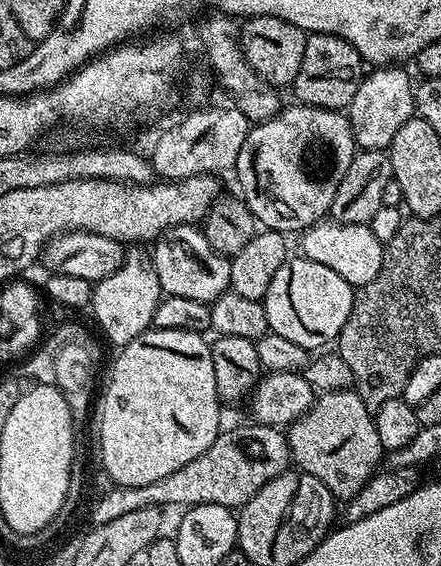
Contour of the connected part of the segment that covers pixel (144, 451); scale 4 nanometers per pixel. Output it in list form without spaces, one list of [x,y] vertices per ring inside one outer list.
[[[149,329],[119,348],[115,354],[116,360],[108,371],[104,396],[94,407],[99,428],[98,463],[117,487],[150,485],[150,481],[162,481],[162,477],[170,477],[174,469],[190,465],[194,457],[202,457],[202,453],[206,453],[206,449],[210,449],[220,435],[222,400],[214,385],[212,349],[209,340],[198,331]]]

